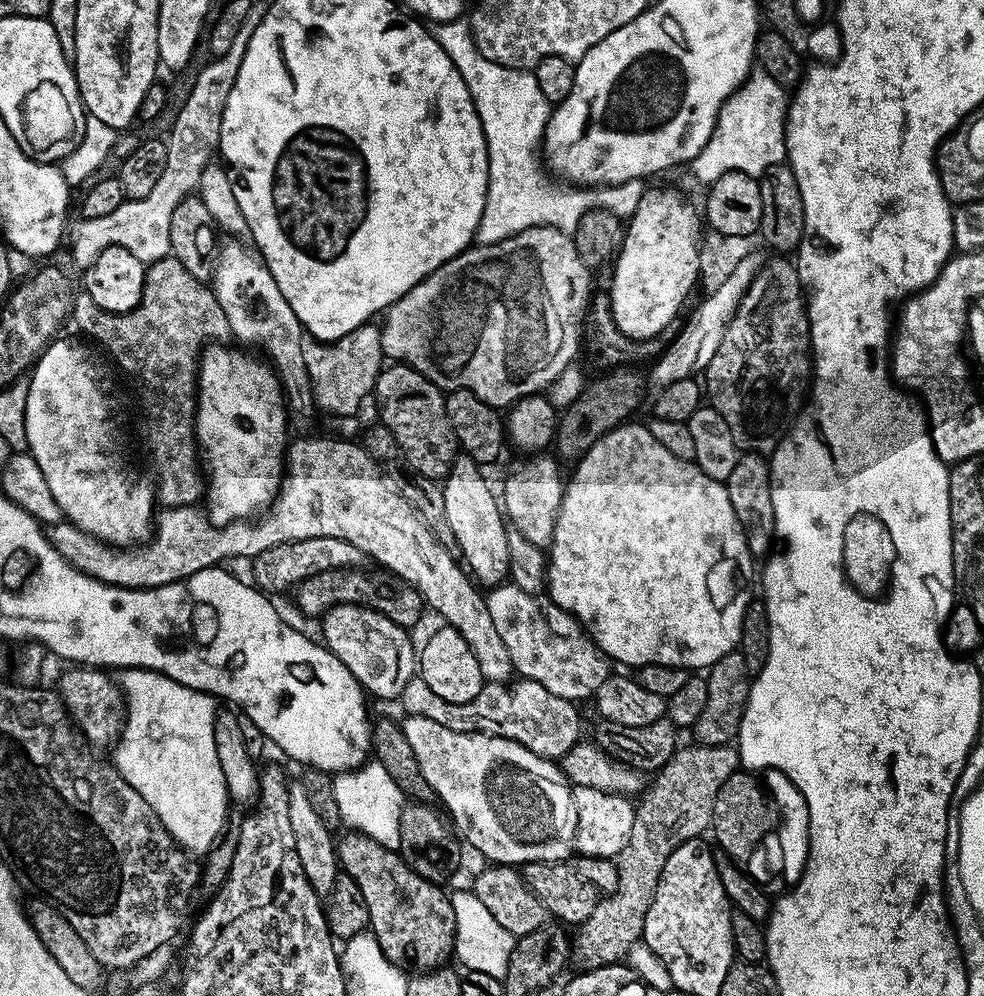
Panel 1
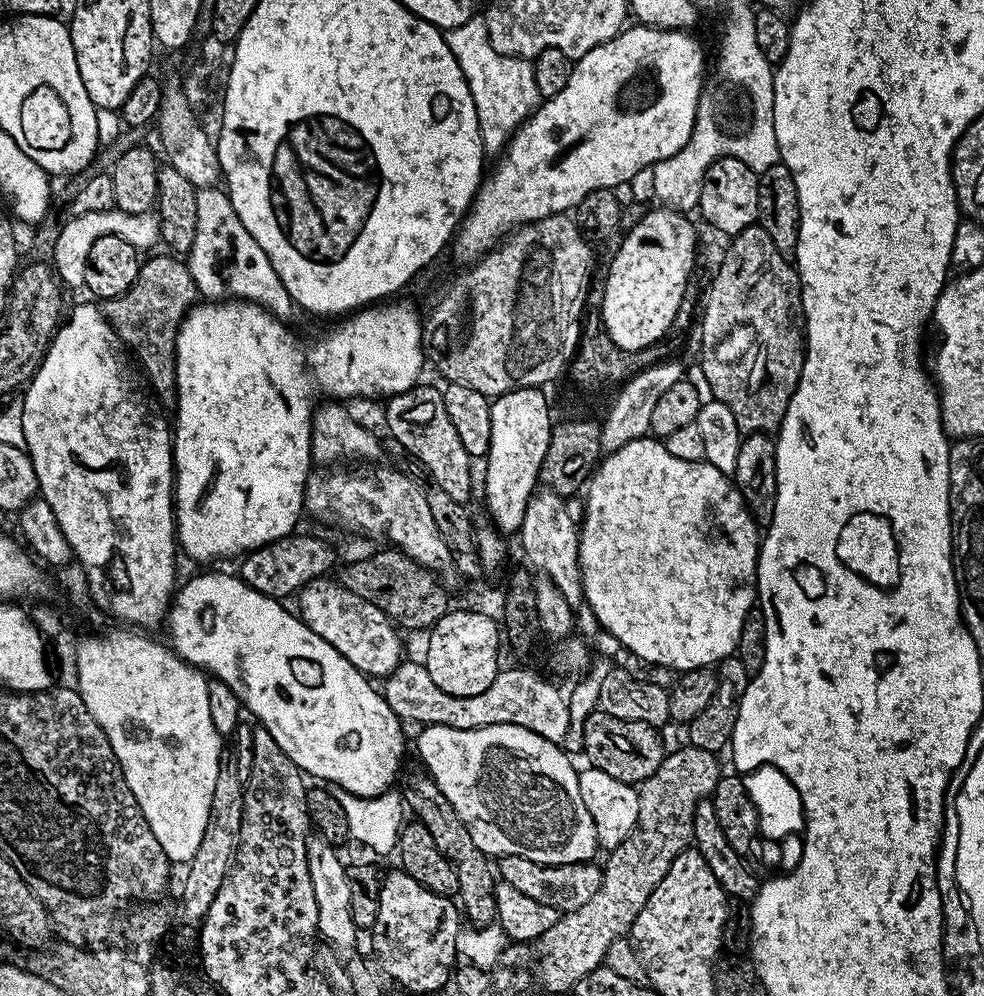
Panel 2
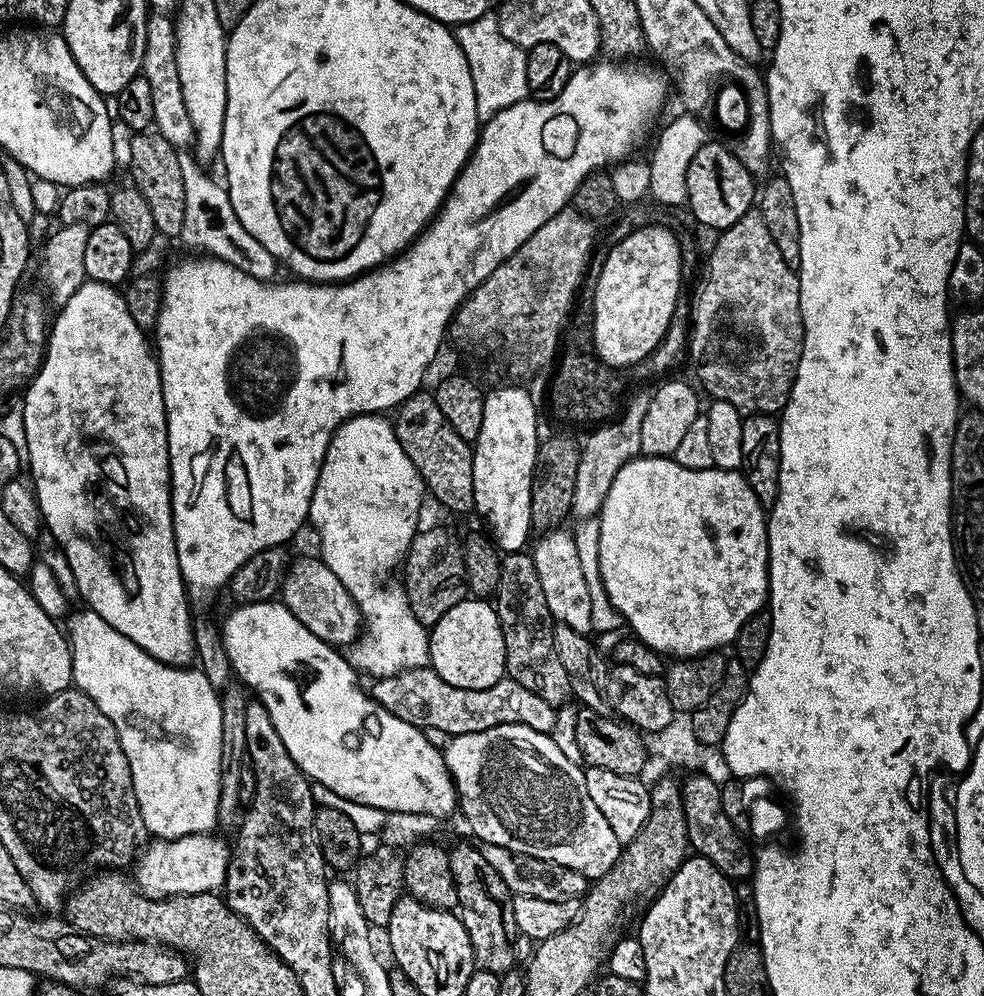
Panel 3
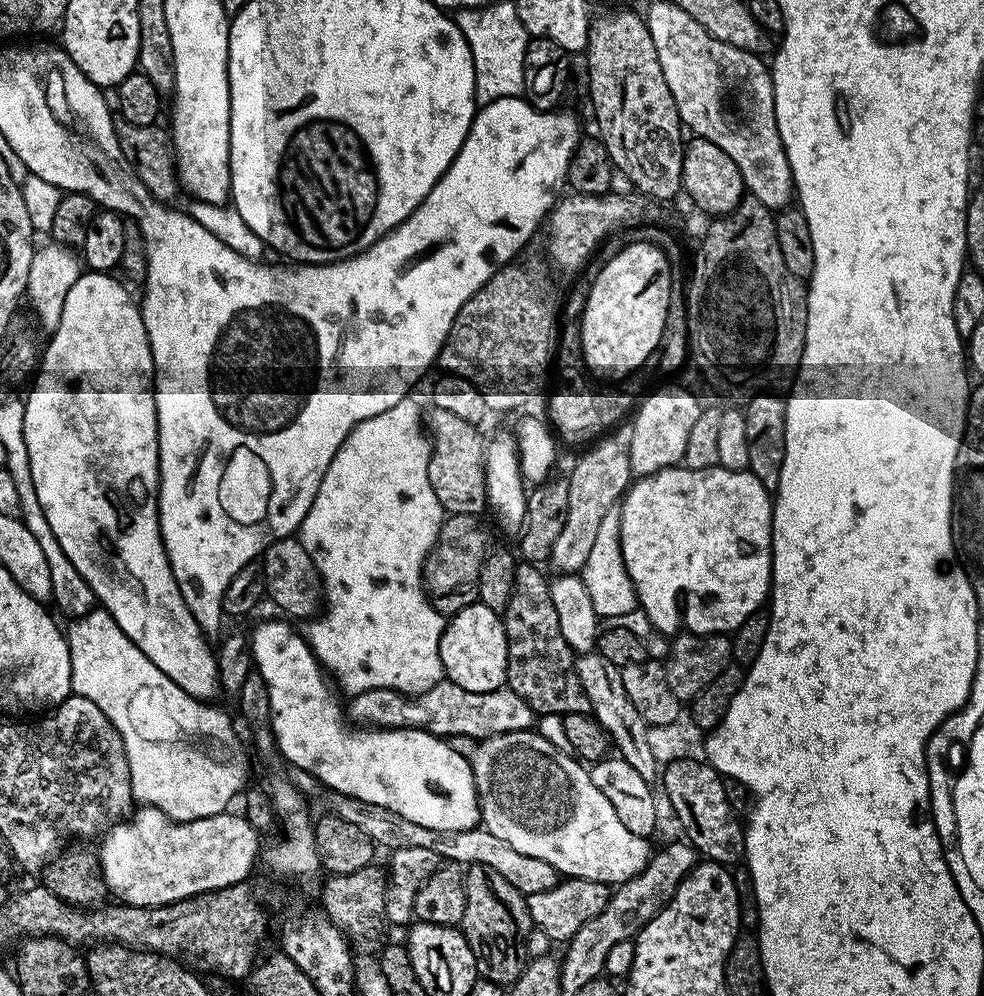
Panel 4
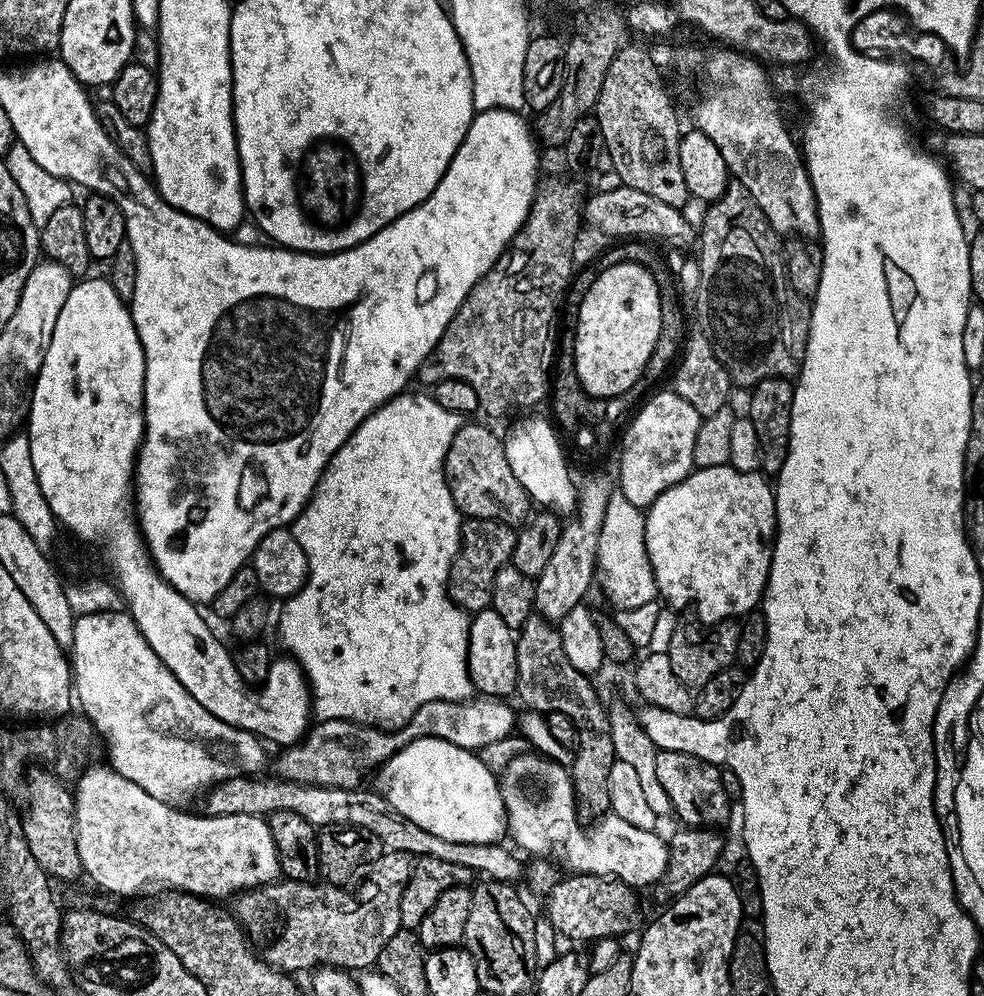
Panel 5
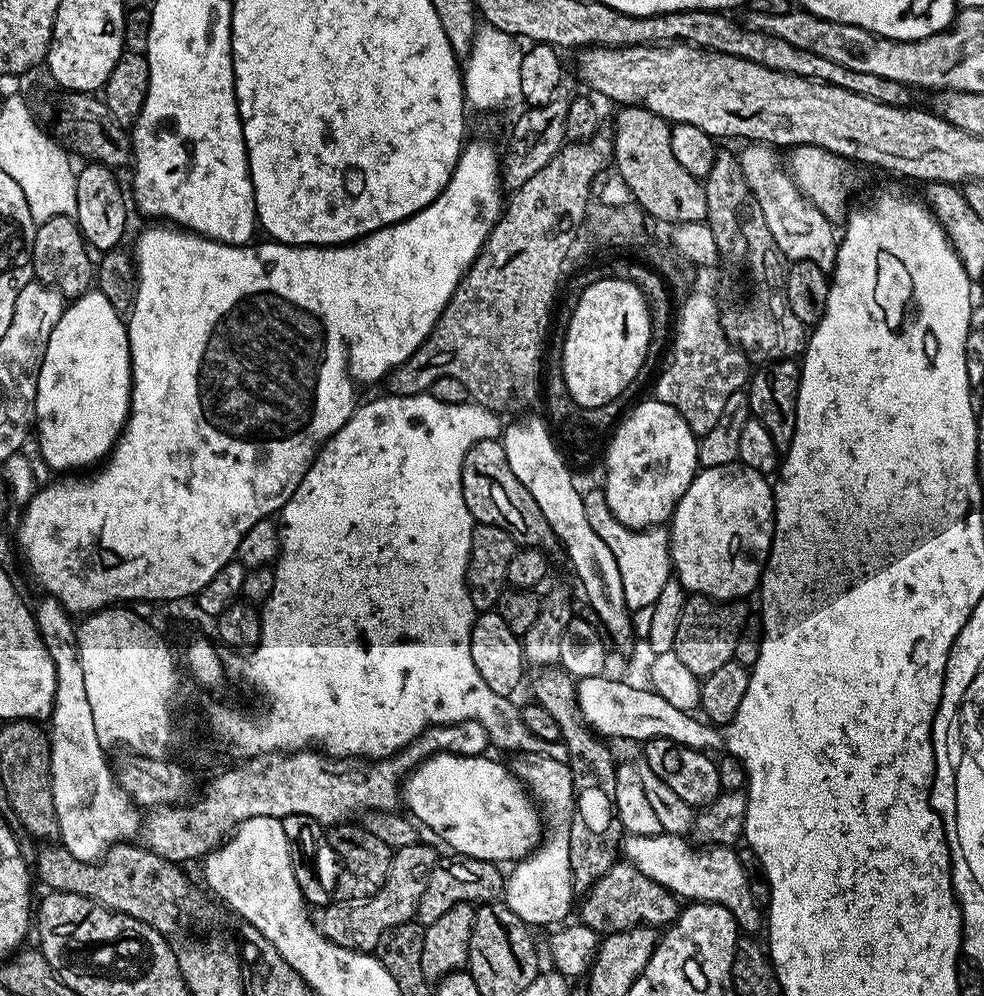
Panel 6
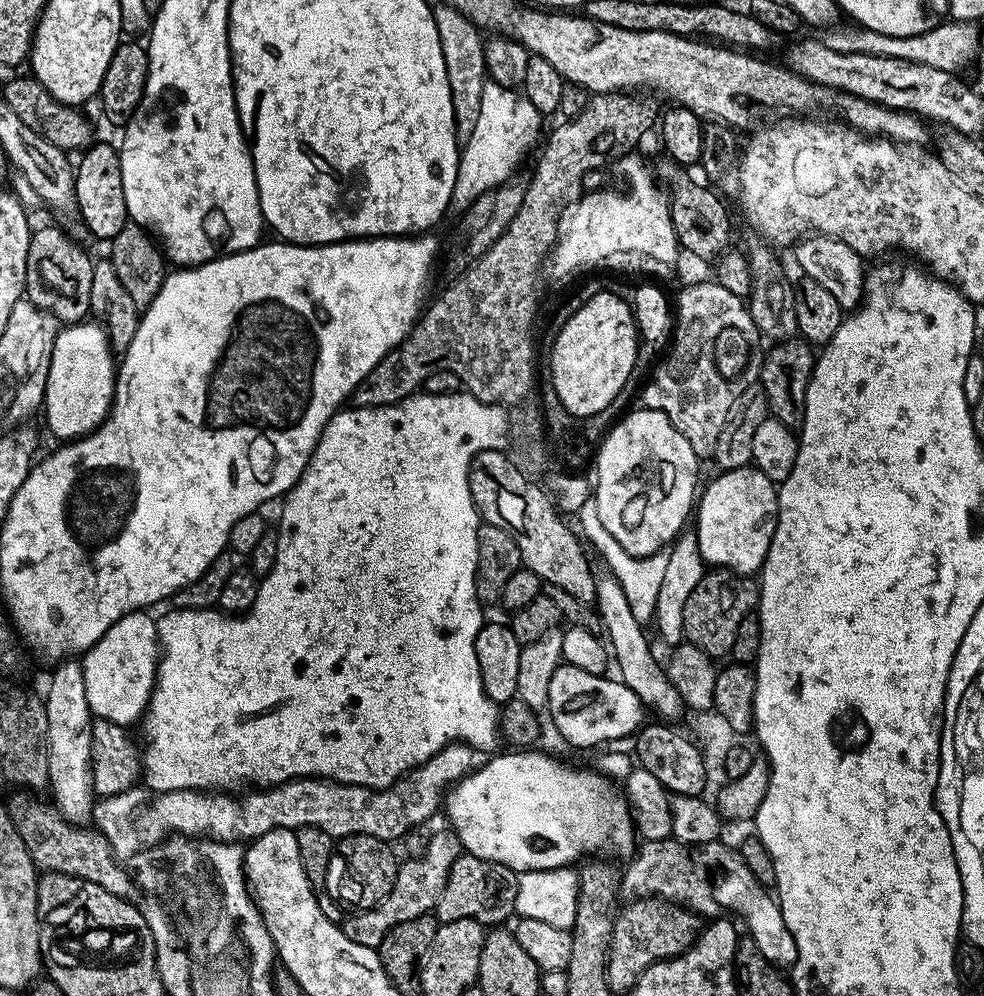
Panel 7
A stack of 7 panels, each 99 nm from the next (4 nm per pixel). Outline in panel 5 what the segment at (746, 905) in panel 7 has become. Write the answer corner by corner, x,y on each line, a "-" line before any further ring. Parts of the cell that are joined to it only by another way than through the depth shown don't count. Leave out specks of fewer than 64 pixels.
532,750
509,755
507,760
508,765
499,769
498,783
504,799
506,832
516,839
517,849
525,848
536,858
556,855
573,873
612,876
637,890
643,890
655,880
663,881
668,845
659,831
638,830
638,826
630,826
630,822
611,814
599,817
584,829
576,821
578,801
565,765
553,764

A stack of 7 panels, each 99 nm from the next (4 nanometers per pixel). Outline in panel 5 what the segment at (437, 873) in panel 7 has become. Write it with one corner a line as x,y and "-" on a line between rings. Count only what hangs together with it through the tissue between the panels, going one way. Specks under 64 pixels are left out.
385,851
383,856
376,859
376,863
371,868
367,869
366,877
368,881
361,886
356,892
356,900
350,893
339,884
330,884
327,882
309,882
306,880
289,880
287,878
277,879
270,884
262,884
259,888
247,889
246,896
252,900
260,900
260,908
255,908
254,905
248,904
244,908
244,916
242,915
242,924
249,933
264,931
272,941
265,946
262,951
263,959
271,968
279,968
281,972
296,974
299,968
312,968
315,964
337,964
340,968
364,968
360,970
368,970
373,967
375,960
379,961
382,957
382,946
386,946
386,942
390,942
390,938
394,938
394,934
401,931
402,925
400,922
400,903
402,902
402,890
406,886
406,882
412,873
413,857
406,852
390,852

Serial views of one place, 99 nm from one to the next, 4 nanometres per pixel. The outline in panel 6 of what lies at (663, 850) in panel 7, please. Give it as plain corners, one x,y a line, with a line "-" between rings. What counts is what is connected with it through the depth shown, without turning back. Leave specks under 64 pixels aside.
617,862
602,878
598,878
598,882
594,882
594,886
588,892
583,893
581,900
584,901
581,904
579,901
578,904
578,912
580,908
579,923
588,928
593,928
598,934
621,932
627,928
641,926
667,926
676,919
682,907
681,901
673,896
668,889
663,888
658,882
646,878
646,874
642,874
642,870
638,870
627,862

